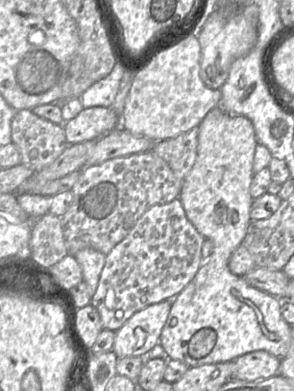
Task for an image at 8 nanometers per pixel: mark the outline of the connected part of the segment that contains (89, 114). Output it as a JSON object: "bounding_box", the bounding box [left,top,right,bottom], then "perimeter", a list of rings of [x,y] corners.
{"bounding_box":[63,107,119,145],"perimeter":[[[112,107],[84,108],[73,119],[63,123],[68,145],[96,140],[117,127],[119,117]]]}

